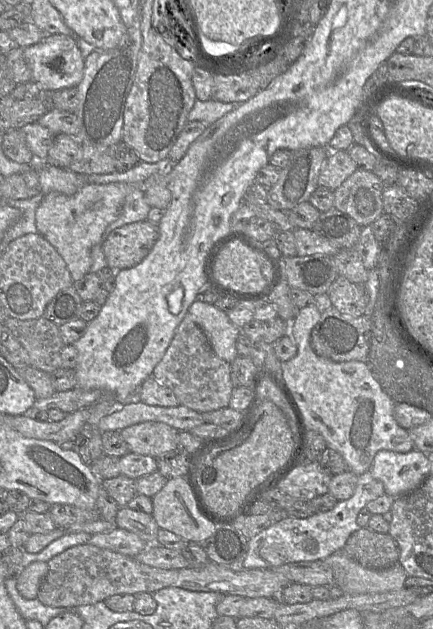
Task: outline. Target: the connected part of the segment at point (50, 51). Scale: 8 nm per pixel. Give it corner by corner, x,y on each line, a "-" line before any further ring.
46,35
38,43
24,47
23,53
32,71
31,81
35,82
43,92
77,87
83,79
85,57
74,35

